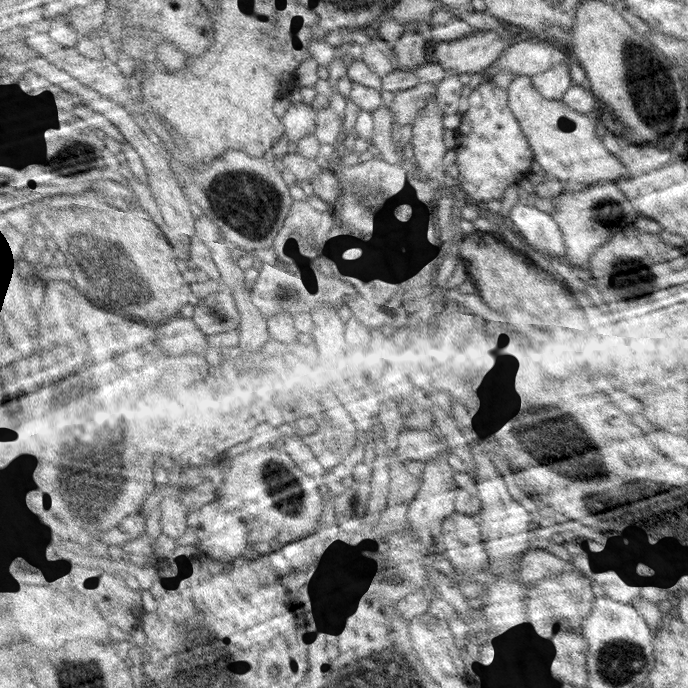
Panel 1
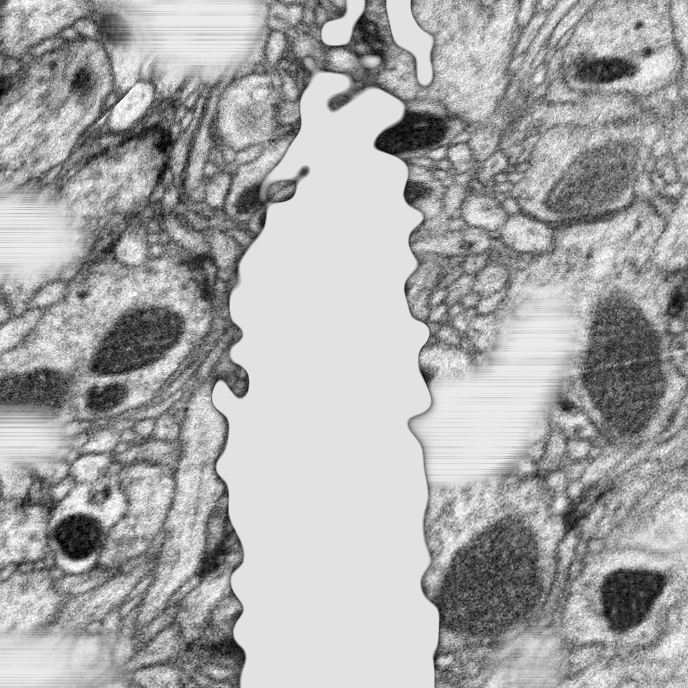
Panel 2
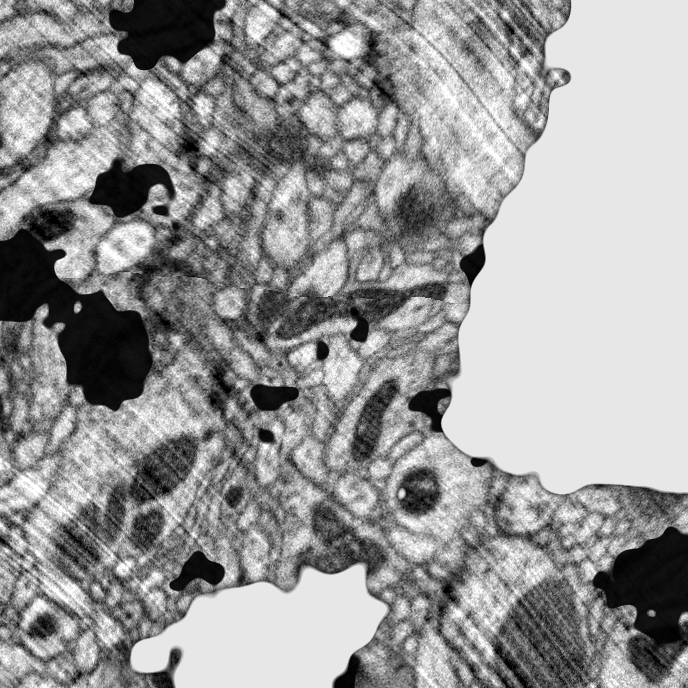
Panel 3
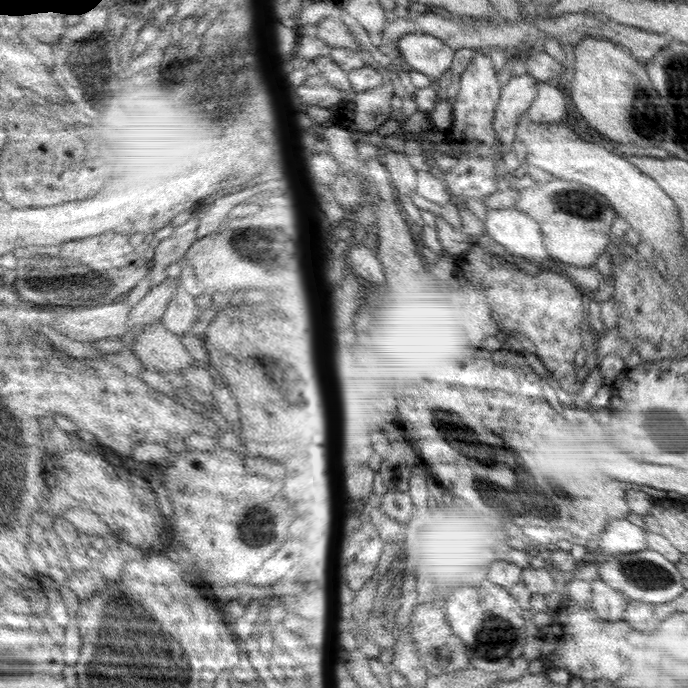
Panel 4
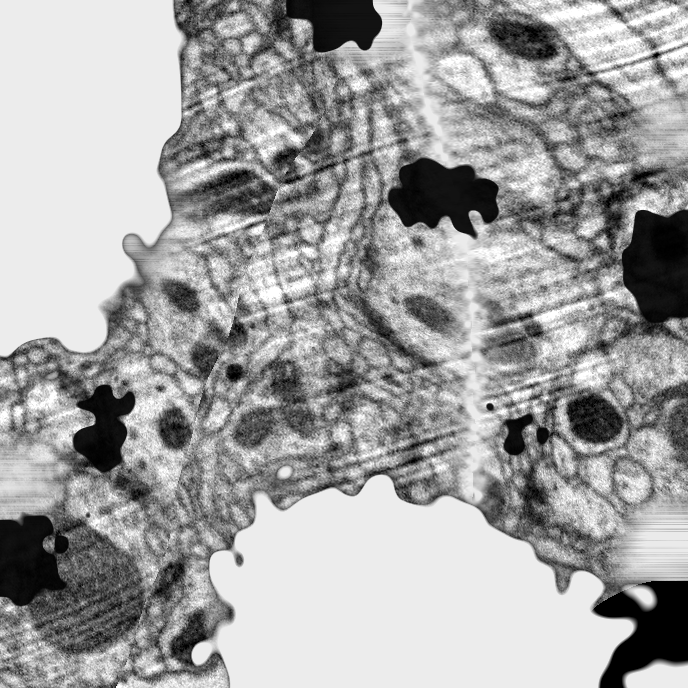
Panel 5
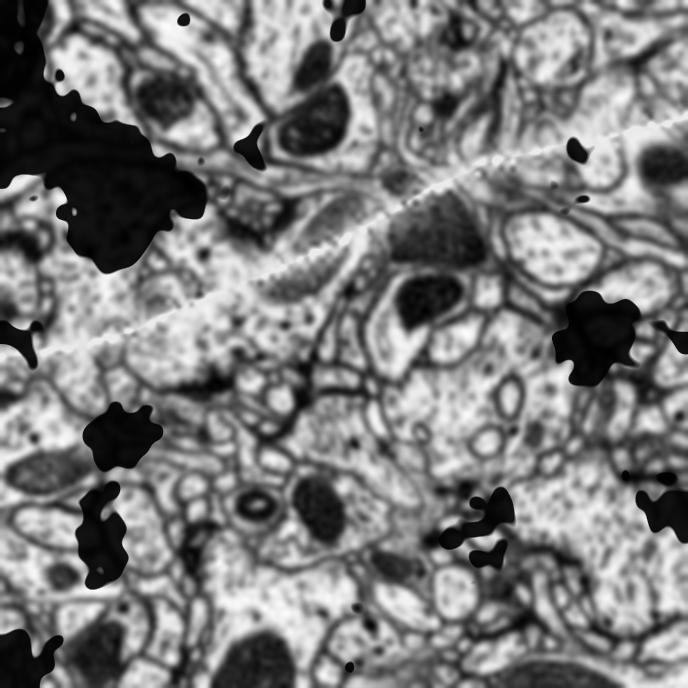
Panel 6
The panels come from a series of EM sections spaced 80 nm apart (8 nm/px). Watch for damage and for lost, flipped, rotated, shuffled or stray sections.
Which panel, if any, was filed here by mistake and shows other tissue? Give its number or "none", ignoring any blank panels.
6

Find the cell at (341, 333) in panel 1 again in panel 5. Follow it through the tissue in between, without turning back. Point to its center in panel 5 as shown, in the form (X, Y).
(260, 261)

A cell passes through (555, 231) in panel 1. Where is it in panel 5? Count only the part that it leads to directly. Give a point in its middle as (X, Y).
(465, 72)

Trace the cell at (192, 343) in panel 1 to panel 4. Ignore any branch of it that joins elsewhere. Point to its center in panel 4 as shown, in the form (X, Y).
(106, 321)

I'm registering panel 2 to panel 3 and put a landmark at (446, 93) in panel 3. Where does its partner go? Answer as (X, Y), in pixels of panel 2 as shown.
(444, 63)

